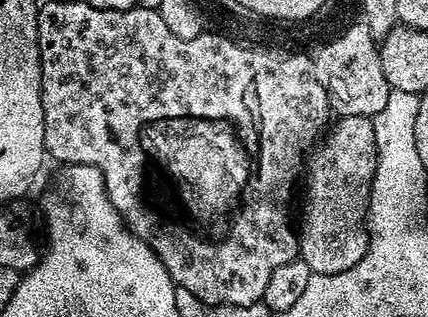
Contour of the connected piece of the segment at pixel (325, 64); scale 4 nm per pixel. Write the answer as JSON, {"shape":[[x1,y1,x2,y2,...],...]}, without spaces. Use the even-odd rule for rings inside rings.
{"shape":[[359,27,351,30,346,38,327,47,320,55,315,65,317,80,321,80,321,88,325,88,327,100,336,115,348,118,349,116,365,116,374,119,385,103,389,101,391,86,385,80,384,69,381,68,381,56,375,57,375,47,371,46,367,30]]}

